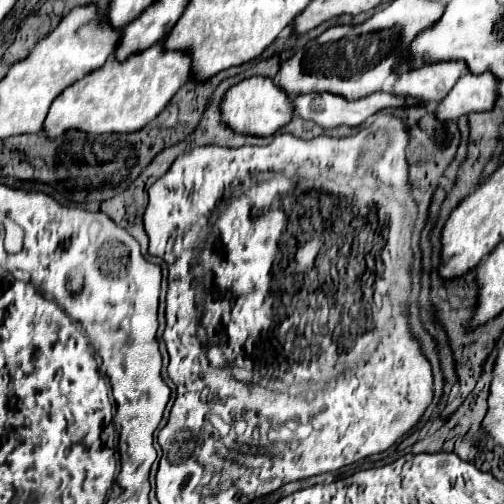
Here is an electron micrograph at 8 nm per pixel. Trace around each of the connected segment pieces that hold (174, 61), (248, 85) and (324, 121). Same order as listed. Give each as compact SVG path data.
M164 39L140 53L132 53L124 61L112 57L56 97L44 121L44 129L48 137L58 137L62 131L74 127L96 135L138 131L168 105L172 95L188 81L190 69L192 55L188 51L168 51Z
M248 77L236 85L232 85L220 103L222 121L234 133L270 137L280 127L284 127L292 117L292 103L286 99L286 93L270 79L270 77Z
M376 91L376 93L370 93L362 99L346 99L346 97L340 97L336 93L306 93L306 95L296 95L294 97L294 115L302 117L302 119L308 119L308 121L314 121L322 127L338 127L338 125L350 125L350 127L356 127L360 123L364 123L370 115L374 115L376 111L384 109L384 107L402 107L406 103L414 103L412 99L402 99L400 95L394 95L394 93L386 93L386 91Z

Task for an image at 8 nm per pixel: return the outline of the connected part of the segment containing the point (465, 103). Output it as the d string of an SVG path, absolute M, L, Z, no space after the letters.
M492 71L480 75L466 73L448 93L448 97L436 107L440 119L458 119L472 111L492 111L498 101L500 79Z

